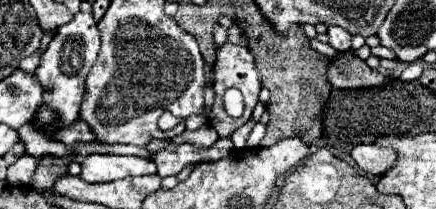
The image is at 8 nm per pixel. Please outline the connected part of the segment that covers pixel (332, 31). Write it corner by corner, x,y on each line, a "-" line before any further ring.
328,26
328,44
336,50
348,50
350,48
350,34
338,26

